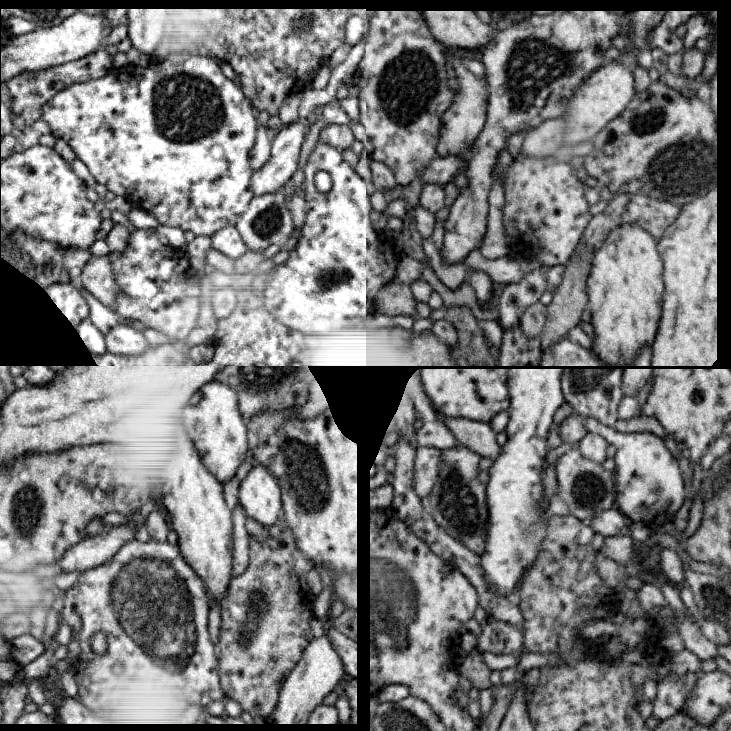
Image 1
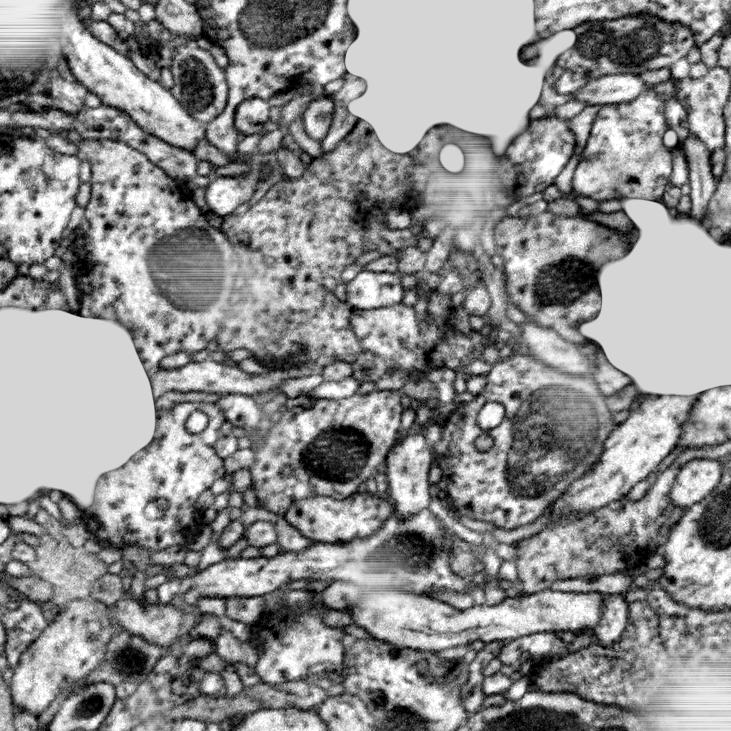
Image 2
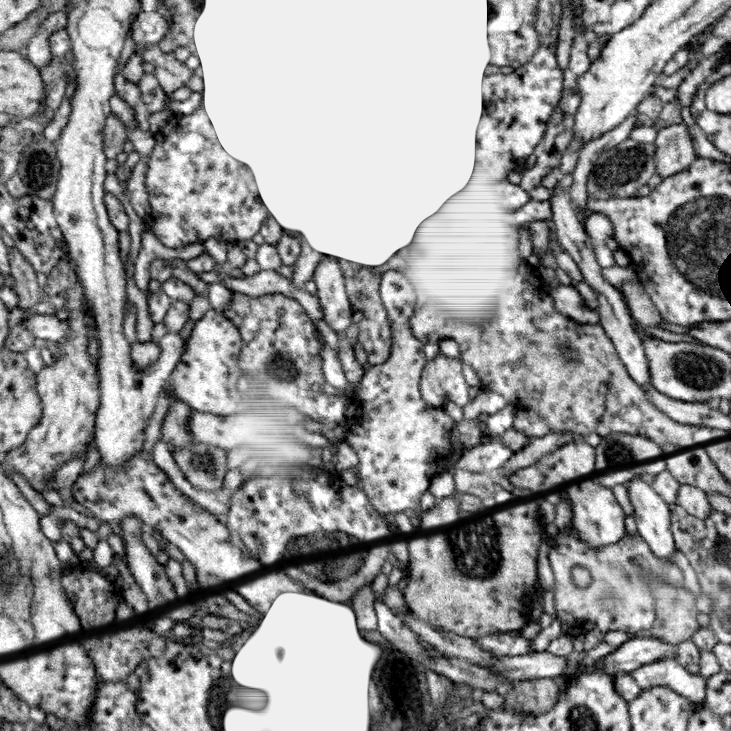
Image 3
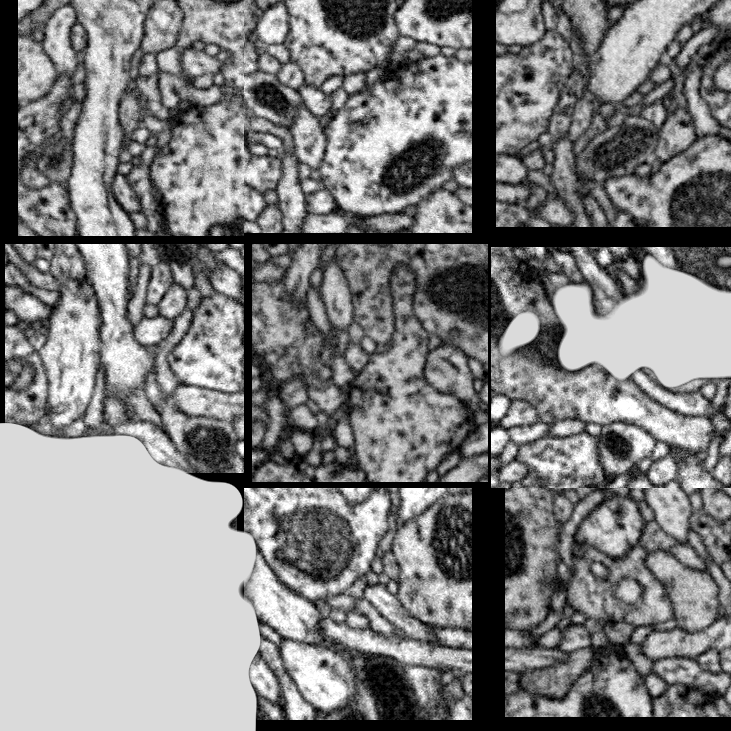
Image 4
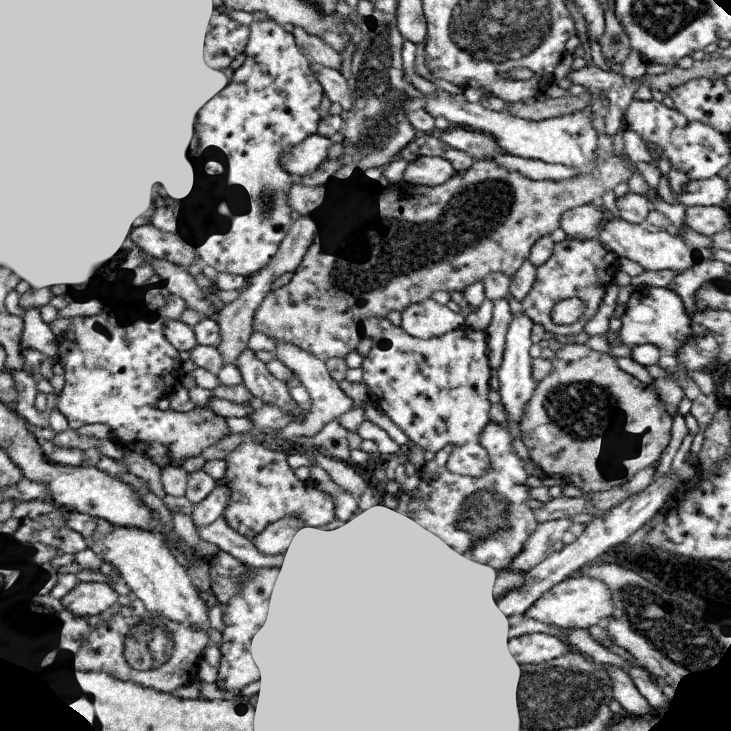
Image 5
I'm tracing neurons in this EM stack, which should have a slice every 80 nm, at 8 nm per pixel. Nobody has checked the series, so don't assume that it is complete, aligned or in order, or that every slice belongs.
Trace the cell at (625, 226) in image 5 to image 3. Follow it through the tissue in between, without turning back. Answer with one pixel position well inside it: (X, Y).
(652, 516)

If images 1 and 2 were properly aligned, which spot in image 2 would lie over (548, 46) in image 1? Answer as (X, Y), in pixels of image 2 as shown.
(440, 551)

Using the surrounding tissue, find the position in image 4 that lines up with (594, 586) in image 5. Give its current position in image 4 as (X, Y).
(337, 671)

